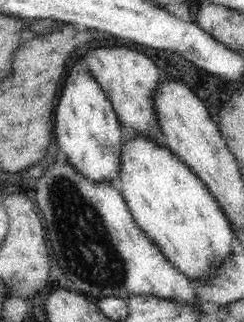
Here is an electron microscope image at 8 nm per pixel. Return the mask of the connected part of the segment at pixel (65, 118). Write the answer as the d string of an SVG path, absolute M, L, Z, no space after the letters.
M82 61L75 62L55 109L55 139L77 173L93 183L113 183L121 169L121 143L124 130L109 98Z

